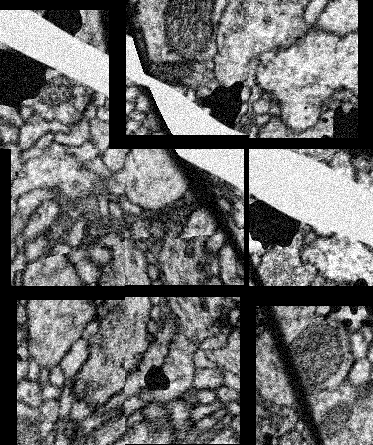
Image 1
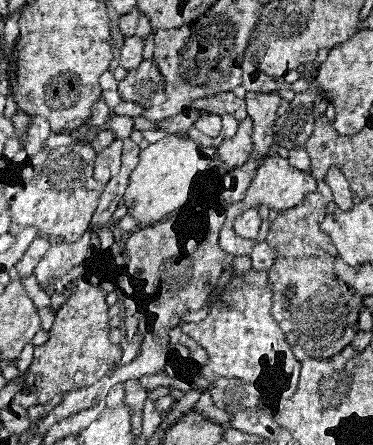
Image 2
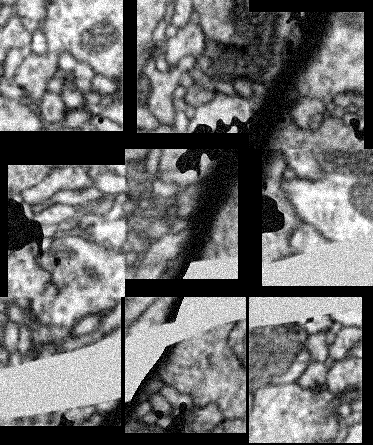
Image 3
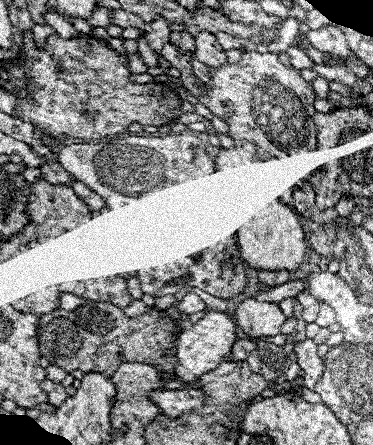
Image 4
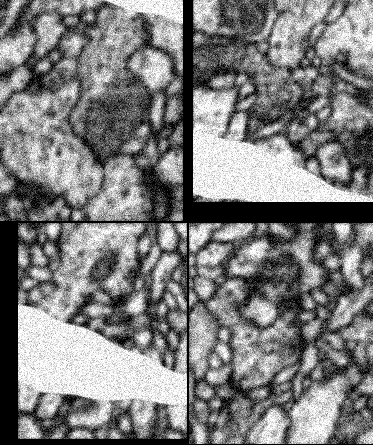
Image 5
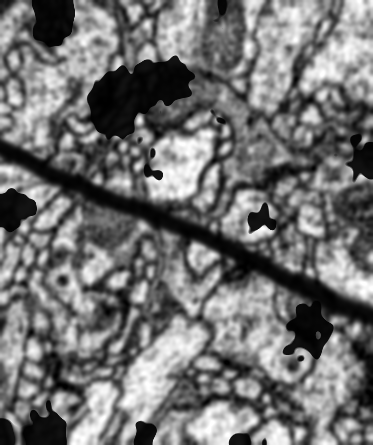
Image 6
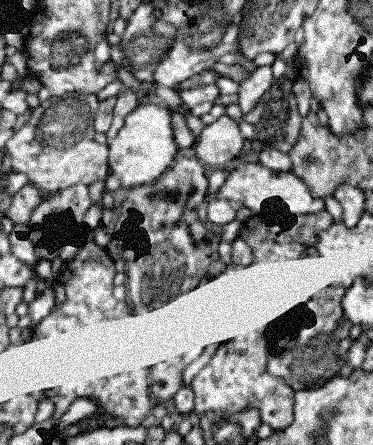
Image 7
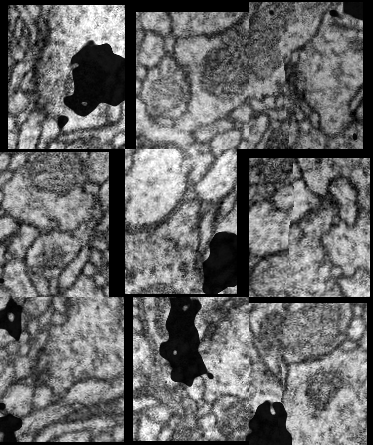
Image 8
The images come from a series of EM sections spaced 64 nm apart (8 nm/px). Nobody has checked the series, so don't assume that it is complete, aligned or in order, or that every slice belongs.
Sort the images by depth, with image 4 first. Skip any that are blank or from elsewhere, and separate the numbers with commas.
4, 7, 8, 2, 1, 3, 5, 6

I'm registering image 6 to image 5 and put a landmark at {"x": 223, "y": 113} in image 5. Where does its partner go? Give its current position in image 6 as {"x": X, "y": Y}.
{"x": 198, "y": 158}

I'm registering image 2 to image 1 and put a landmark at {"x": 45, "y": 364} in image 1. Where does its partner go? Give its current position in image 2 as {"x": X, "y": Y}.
{"x": 0, "y": 364}

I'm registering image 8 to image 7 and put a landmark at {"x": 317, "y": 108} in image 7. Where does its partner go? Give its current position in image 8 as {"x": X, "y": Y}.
{"x": 309, "y": 115}

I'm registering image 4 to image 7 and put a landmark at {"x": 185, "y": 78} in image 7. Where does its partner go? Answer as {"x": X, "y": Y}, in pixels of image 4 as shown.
{"x": 325, "y": 296}

